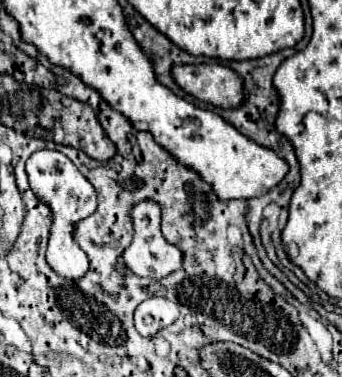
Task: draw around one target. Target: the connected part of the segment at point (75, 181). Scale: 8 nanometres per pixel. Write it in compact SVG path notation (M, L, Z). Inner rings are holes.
M51 149L37 151L29 157L27 175L29 175L31 189L53 211L51 237L49 237L49 247L47 247L47 263L57 275L69 281L77 281L89 271L89 257L87 253L73 253L73 247L79 249L77 243L73 245L73 225L97 209L97 191L63 153L51 151Z

